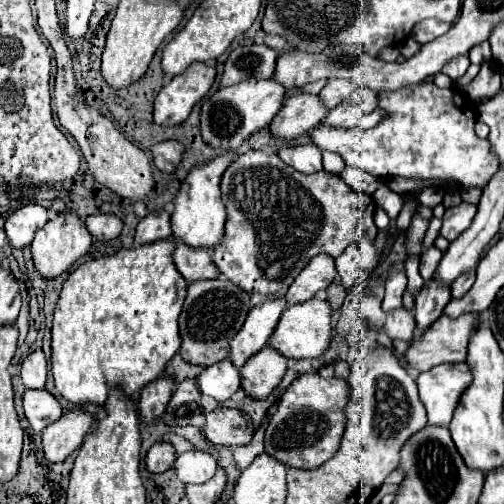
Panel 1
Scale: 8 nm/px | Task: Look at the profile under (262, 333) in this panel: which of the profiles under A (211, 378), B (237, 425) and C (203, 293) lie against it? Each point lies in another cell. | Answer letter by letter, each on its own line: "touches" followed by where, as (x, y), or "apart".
A: touches (233, 363)
B: apart
C: touches (238, 331)

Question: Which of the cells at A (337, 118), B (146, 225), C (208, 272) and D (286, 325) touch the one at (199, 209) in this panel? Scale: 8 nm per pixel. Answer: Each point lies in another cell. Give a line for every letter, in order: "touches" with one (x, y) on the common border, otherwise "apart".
A: apart
B: touches (170, 224)
C: touches (194, 247)
D: apart

